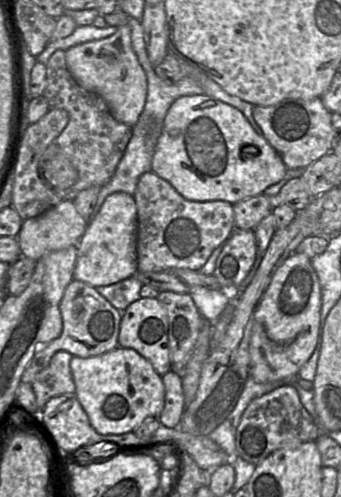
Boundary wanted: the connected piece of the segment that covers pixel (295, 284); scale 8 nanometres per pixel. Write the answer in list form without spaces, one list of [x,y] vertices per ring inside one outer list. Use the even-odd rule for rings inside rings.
[[[293,253],[276,270],[254,313],[249,376],[256,382],[291,380],[313,354],[318,340],[321,289],[311,259]]]

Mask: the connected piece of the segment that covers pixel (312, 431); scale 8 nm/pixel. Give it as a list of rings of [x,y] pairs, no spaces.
[[[285,384],[252,400],[245,409],[236,431],[236,450],[238,456],[256,466],[278,449],[316,442],[319,436],[320,429],[302,405],[297,390]]]

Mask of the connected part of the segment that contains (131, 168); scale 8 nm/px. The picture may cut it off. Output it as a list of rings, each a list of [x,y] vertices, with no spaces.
[[[116,9],[114,13],[104,15],[104,17],[108,26],[119,27],[123,24],[128,24],[130,26],[132,49],[135,52],[138,62],[143,68],[147,78],[147,98],[143,112],[141,113],[137,124],[133,127],[132,138],[127,145],[125,153],[119,162],[113,177],[100,190],[98,200],[94,208],[94,216],[99,212],[105,199],[110,194],[115,192],[126,192],[133,196],[141,175],[151,171],[155,147],[162,132],[164,119],[173,102],[182,96],[204,94],[201,86],[189,77],[183,77],[179,81],[173,82],[171,80],[163,80],[155,73],[154,67],[148,58],[143,27],[139,20],[130,18],[119,9]]]

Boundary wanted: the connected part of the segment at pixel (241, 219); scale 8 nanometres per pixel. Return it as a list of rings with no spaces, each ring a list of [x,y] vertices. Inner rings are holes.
[[[265,194],[250,197],[234,204],[235,228],[254,230],[274,208],[274,198]]]

